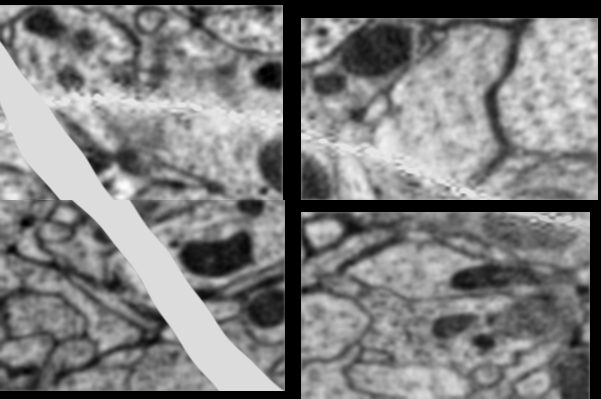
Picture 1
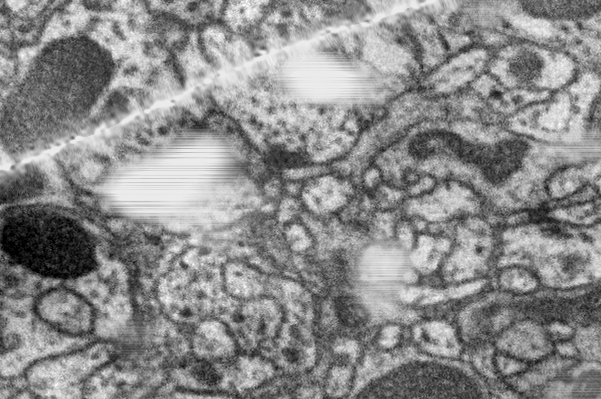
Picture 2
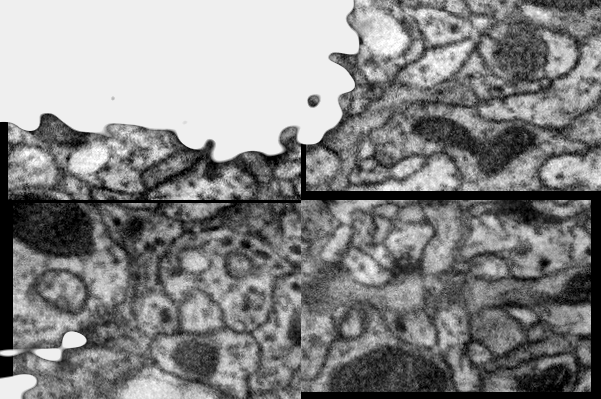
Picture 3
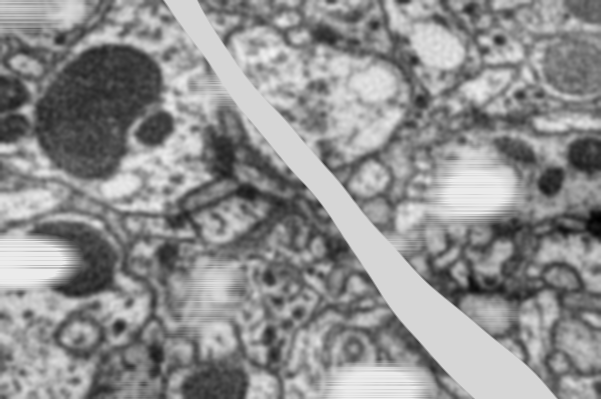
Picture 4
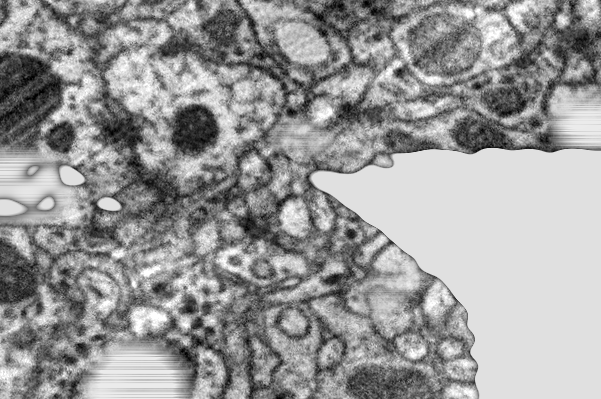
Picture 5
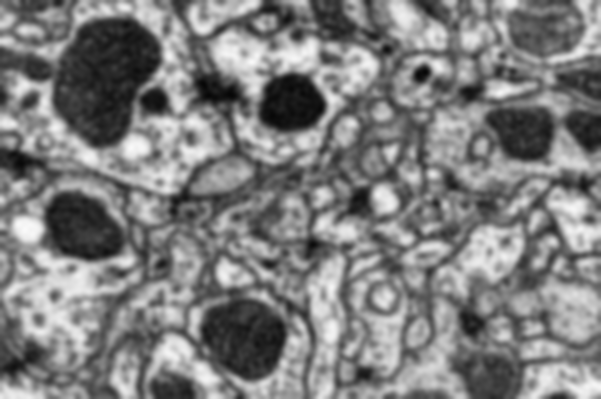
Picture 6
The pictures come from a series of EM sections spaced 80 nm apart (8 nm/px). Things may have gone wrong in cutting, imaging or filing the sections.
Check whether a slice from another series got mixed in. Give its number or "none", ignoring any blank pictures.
1

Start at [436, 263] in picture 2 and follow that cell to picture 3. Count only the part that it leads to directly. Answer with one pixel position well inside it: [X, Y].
[407, 240]

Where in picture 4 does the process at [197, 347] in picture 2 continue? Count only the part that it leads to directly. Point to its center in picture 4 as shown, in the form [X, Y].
[217, 343]

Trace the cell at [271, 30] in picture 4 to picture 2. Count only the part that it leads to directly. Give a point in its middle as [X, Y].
[297, 106]

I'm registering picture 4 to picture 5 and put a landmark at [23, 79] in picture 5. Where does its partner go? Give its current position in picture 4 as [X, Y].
[120, 72]

